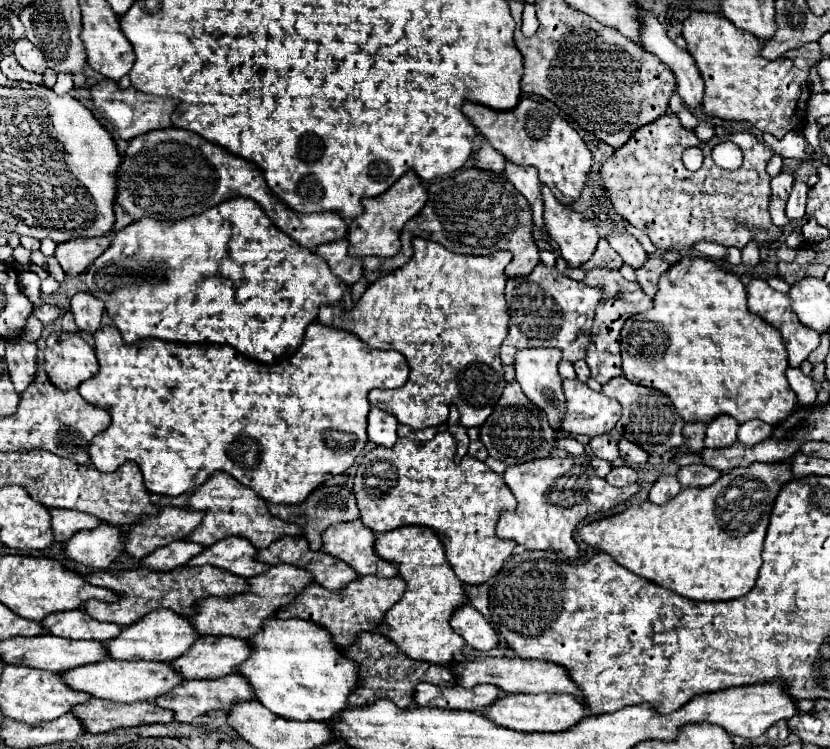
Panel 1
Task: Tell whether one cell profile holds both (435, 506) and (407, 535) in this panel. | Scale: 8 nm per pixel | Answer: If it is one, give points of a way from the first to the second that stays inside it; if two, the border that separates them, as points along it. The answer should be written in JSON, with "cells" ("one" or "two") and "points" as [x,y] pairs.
{"cells":"two","points":[[376,535],[385,534],[396,528],[409,525],[432,528],[438,534],[439,539],[445,544],[447,559],[452,568]]}

